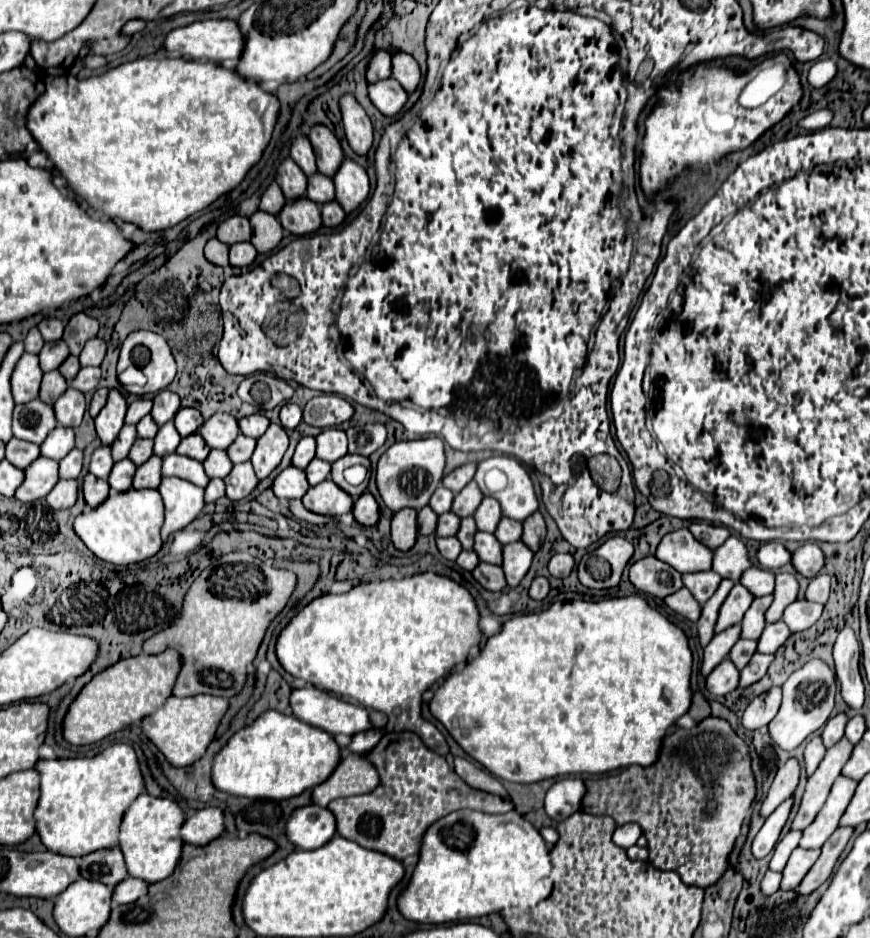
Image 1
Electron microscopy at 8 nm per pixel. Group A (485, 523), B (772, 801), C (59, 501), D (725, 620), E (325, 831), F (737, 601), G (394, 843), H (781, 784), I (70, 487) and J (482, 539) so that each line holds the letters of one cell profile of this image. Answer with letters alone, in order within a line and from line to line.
A
B H
C I
D F
E
G
J

